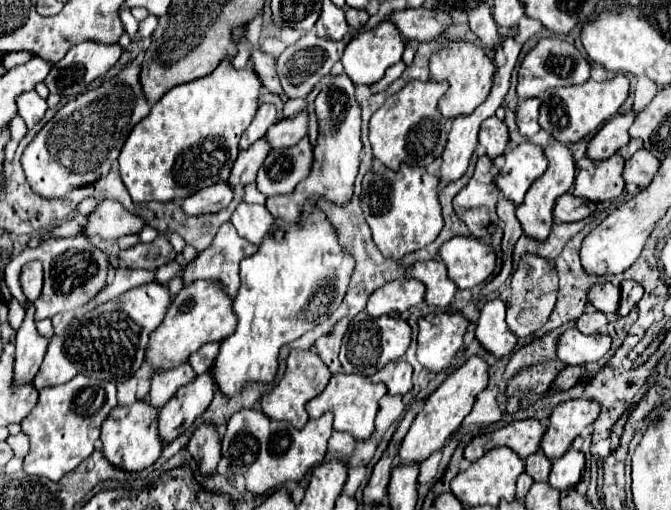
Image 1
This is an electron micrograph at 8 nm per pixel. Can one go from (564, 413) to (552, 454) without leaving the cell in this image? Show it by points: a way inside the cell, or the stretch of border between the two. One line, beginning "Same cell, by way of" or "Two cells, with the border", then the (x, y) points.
Same cell, by way of (555, 451)

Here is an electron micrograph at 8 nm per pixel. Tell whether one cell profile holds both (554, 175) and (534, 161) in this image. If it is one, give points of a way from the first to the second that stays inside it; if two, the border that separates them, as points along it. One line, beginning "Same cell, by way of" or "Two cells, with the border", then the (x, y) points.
Two cells, with the border (517, 205), (523, 203), (525, 194), (527, 190), (530, 190), (531, 184), (547, 170), (548, 160), (543, 147)

